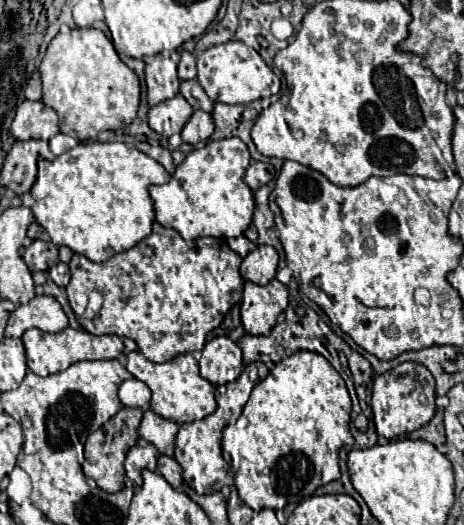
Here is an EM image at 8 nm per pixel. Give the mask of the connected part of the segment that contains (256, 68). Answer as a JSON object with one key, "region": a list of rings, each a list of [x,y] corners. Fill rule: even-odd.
{"region":[[[239,40],[211,46],[197,56],[197,80],[213,102],[249,104],[259,98],[269,98],[279,92],[281,80],[271,72],[263,58]]]}

